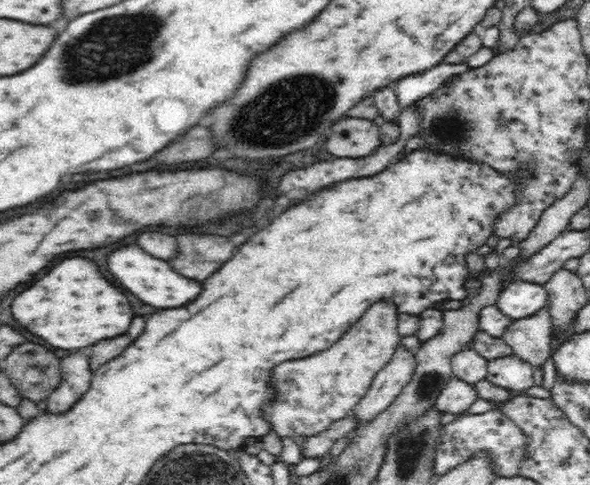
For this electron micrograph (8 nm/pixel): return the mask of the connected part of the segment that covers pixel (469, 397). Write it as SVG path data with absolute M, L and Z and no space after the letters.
M452 377L439 393L436 404L442 414L461 415L467 413L470 406L478 399L474 385Z

